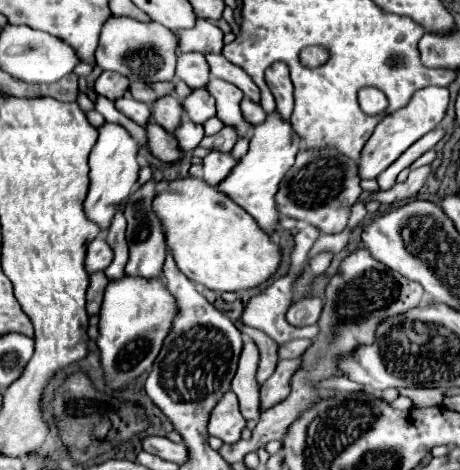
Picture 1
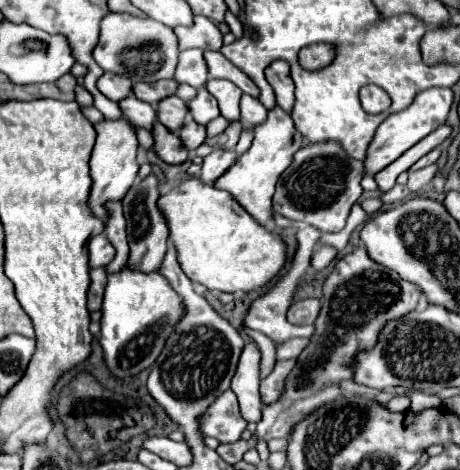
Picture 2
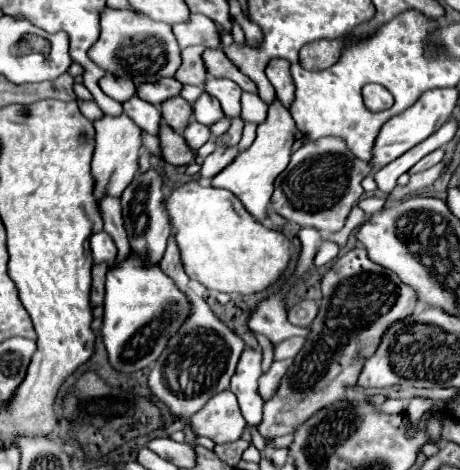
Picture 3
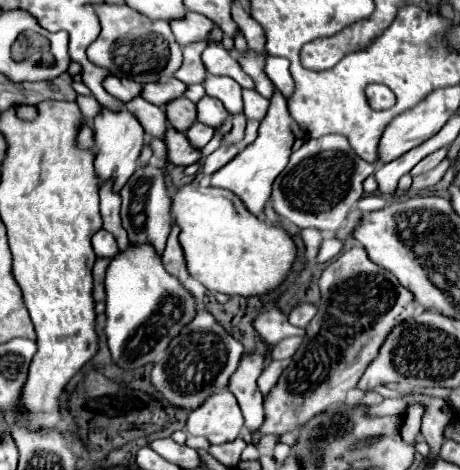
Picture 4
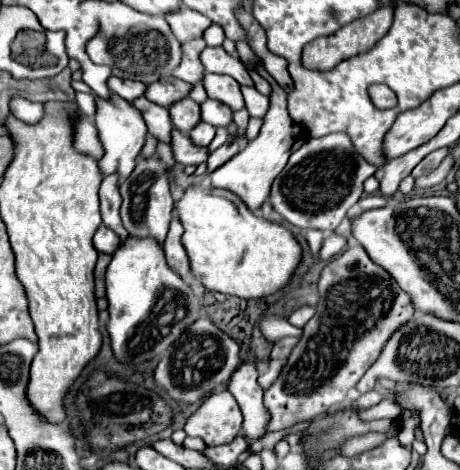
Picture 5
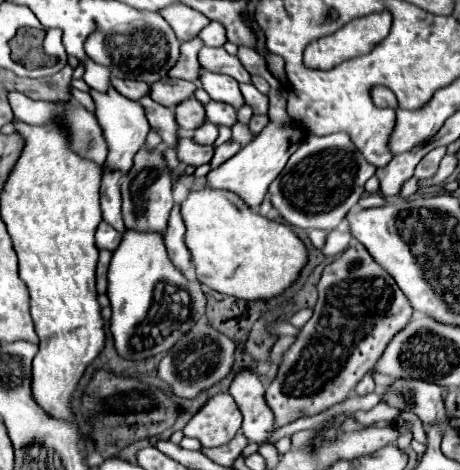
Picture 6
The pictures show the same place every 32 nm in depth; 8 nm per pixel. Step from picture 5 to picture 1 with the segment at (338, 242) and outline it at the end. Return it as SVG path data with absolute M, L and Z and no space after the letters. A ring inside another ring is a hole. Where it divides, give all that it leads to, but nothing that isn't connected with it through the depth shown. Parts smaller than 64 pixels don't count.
M320 252L320 254L316 254L316 256L310 260L310 268L312 268L314 276L322 274L322 272L330 266L330 260L332 260L332 252Z

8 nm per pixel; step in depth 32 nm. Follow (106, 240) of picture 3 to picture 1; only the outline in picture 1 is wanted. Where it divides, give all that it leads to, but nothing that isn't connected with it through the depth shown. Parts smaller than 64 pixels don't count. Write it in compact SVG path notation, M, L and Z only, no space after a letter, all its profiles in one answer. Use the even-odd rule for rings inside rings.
M102 236L100 238L94 238L88 244L88 256L86 256L88 274L108 268L110 262L112 262L112 248L108 246L108 242Z

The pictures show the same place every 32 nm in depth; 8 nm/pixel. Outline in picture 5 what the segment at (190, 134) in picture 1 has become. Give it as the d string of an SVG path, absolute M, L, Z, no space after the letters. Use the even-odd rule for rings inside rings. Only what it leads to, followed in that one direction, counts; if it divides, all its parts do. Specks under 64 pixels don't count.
M200 122L192 132L190 132L190 140L198 146L208 146L216 136L216 128L212 124L204 124Z

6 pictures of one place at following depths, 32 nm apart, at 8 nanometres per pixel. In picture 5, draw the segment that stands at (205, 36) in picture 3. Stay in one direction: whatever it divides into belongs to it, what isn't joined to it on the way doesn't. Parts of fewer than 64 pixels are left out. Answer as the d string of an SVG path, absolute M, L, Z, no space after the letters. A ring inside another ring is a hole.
M180 8L176 12L168 12L168 16L164 16L166 22L170 24L174 36L178 38L178 42L188 42L194 38L202 38L202 32L210 26L210 20L200 14L200 12L192 12L190 8Z

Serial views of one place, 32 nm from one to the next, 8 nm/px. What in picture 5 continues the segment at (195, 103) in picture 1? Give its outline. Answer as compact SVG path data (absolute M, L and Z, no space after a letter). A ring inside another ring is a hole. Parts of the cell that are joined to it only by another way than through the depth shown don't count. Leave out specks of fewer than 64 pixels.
M208 98L200 106L202 106L202 122L214 124L214 126L228 126L232 122L234 112L226 104L220 104L218 100Z

